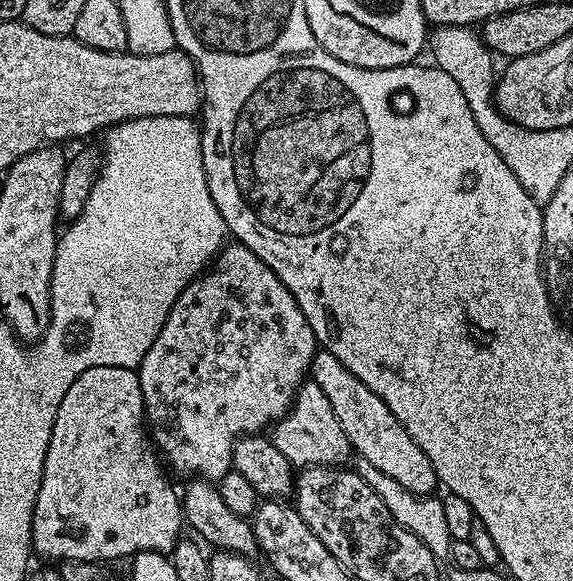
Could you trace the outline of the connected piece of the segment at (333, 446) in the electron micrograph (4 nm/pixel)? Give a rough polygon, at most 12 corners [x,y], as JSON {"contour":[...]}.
{"contour":[[302,384],[272,425],[298,469],[345,466],[354,455],[327,394]]}

